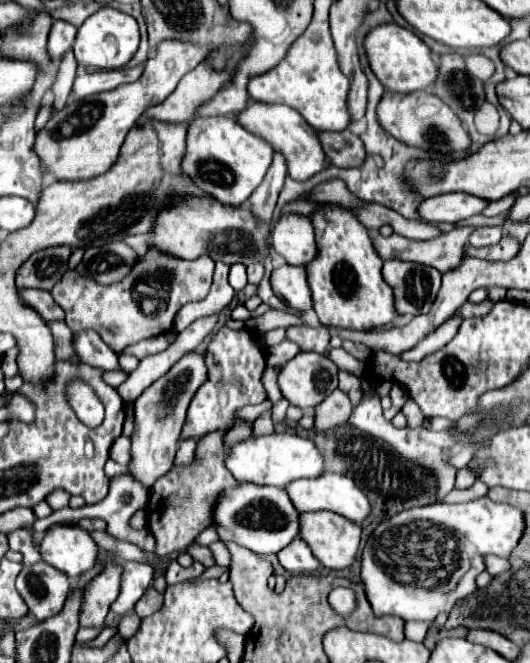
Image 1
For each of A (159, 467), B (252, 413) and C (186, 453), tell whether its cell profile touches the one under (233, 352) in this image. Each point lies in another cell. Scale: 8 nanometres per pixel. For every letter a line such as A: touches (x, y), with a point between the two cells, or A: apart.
A: touches (193, 396)
B: touches (246, 405)
C: touches (189, 438)

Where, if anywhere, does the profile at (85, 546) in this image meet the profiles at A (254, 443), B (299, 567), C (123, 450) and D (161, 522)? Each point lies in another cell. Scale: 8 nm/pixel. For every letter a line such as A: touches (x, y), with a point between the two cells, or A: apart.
A: apart
B: apart
C: apart
D: apart

